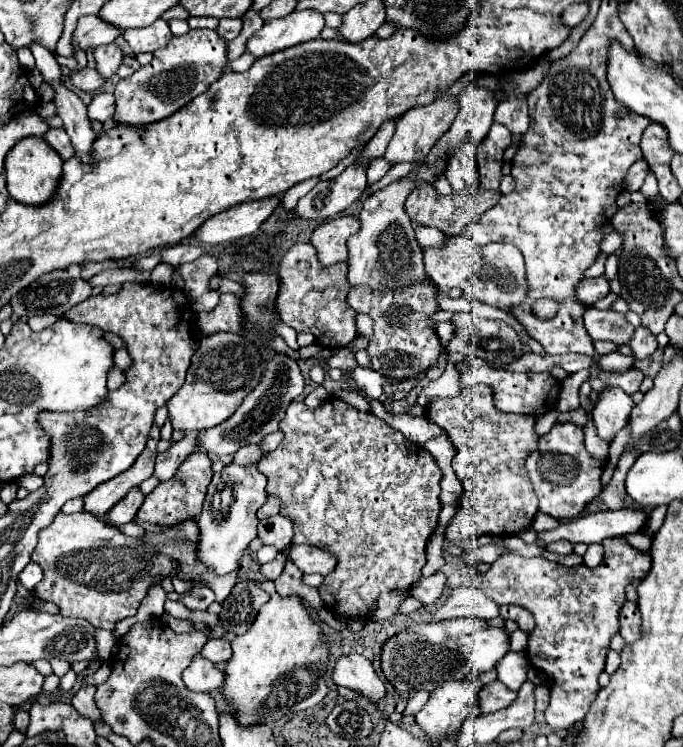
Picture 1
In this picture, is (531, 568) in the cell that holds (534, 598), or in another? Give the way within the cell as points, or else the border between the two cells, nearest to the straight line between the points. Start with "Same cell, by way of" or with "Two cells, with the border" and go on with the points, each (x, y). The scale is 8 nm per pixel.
Same cell, by way of (527, 583)

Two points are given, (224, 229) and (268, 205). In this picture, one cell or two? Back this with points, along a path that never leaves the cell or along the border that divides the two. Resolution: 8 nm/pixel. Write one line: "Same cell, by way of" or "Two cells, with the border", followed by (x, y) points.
Same cell, by way of (226, 233), (258, 214)

